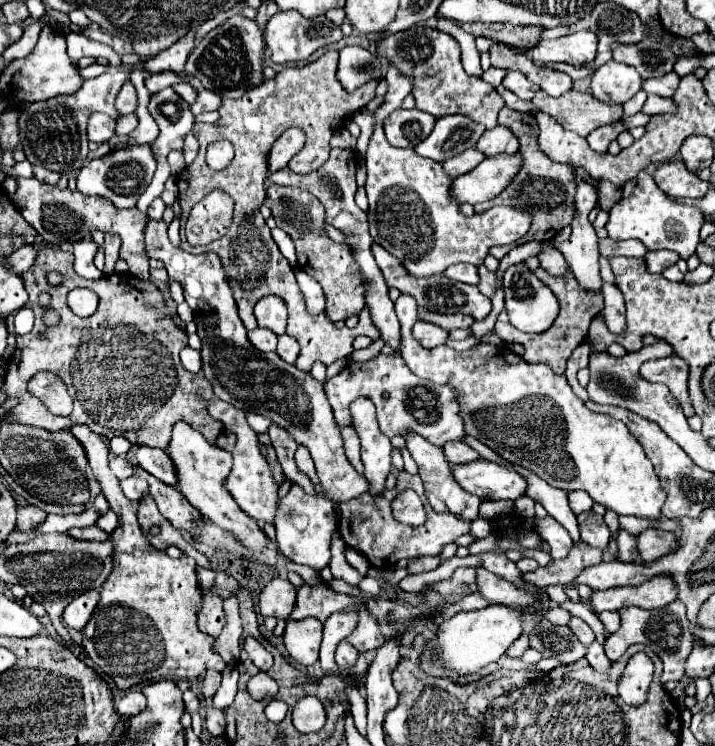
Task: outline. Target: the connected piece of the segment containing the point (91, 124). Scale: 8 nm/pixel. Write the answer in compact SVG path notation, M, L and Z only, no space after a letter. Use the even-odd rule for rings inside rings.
M94 112L88 120L88 140L98 144L108 142L114 136L114 126L116 126L116 120L112 116Z

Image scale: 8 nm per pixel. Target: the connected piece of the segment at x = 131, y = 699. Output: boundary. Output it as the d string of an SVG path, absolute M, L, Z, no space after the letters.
M130 690L116 702L116 710L122 716L134 716L134 714L142 712L144 708L146 708L146 698L140 690Z

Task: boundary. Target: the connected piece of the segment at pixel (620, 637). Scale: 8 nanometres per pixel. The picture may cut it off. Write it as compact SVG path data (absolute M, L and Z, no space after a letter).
M674 600L670 602L668 606L660 608L660 610L640 610L640 608L634 608L634 606L628 606L628 608L622 608L618 610L620 618L622 618L622 626L618 632L610 634L608 640L606 640L606 656L616 662L626 650L630 644L646 644L648 648L652 648L660 660L664 662L664 674L662 674L662 686L666 682L678 682L682 676L684 676L684 658L686 654L692 650L694 646L694 640L692 640L692 630L690 630L690 622L686 618L686 608L680 600Z

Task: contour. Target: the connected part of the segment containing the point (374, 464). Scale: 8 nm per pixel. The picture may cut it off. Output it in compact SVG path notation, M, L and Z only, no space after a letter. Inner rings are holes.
M356 398L350 404L352 428L360 436L362 462L366 466L366 478L372 482L374 492L384 490L384 480L392 468L392 444L378 428L376 408L368 398Z

